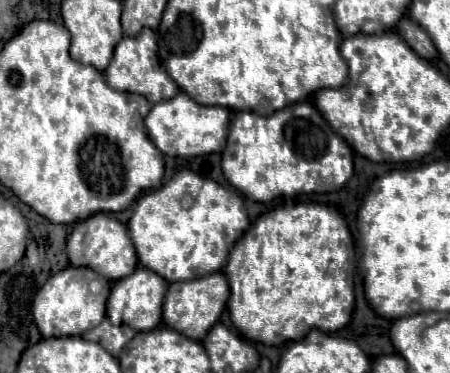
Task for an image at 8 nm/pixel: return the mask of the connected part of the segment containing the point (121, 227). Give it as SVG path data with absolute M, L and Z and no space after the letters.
M93 214L91 218L79 222L67 240L67 254L71 266L87 266L107 280L119 280L129 276L137 268L135 246L127 234L125 224L109 214Z

